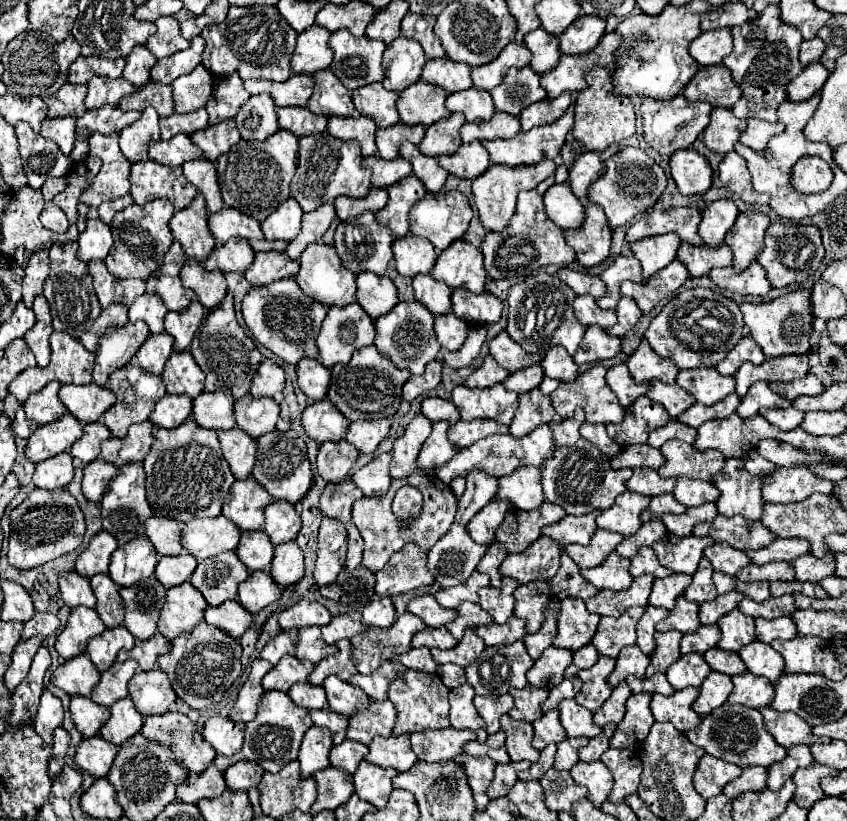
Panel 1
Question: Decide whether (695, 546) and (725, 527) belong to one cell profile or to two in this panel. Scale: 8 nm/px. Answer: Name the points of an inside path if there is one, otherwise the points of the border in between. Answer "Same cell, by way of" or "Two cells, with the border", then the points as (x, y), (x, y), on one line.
Two cells, with the border (692, 533), (693, 535), (699, 537), (704, 537), (705, 535), (708, 535), (710, 536), (710, 538), (713, 538), (715, 540), (715, 543)

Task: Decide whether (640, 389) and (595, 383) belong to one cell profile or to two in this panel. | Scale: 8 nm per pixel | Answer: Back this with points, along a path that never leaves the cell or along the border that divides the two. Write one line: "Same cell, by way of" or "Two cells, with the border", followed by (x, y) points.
Two cells, with the border (607, 370), (606, 382), (610, 390), (618, 397), (618, 402), (625, 409)

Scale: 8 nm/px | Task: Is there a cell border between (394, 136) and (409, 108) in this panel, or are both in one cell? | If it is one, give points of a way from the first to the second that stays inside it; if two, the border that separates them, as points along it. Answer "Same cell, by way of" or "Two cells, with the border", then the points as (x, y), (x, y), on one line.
Two cells, with the border (401, 121), (404, 124), (419, 124), (424, 125), (426, 127)

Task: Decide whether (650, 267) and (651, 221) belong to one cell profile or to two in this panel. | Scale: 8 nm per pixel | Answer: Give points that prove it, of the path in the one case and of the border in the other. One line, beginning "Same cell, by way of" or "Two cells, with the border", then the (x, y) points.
Two cells, with the border (626, 246), (647, 237), (669, 233), (678, 234), (681, 241)

